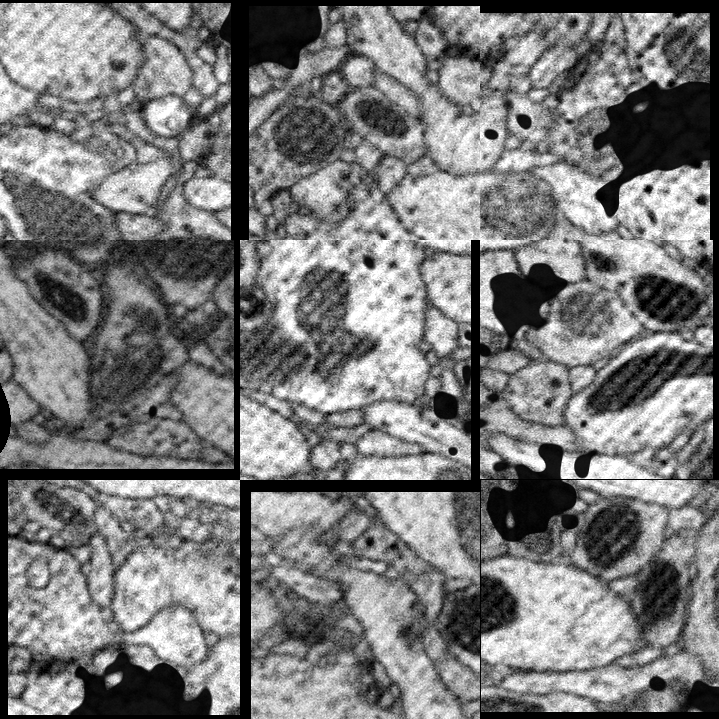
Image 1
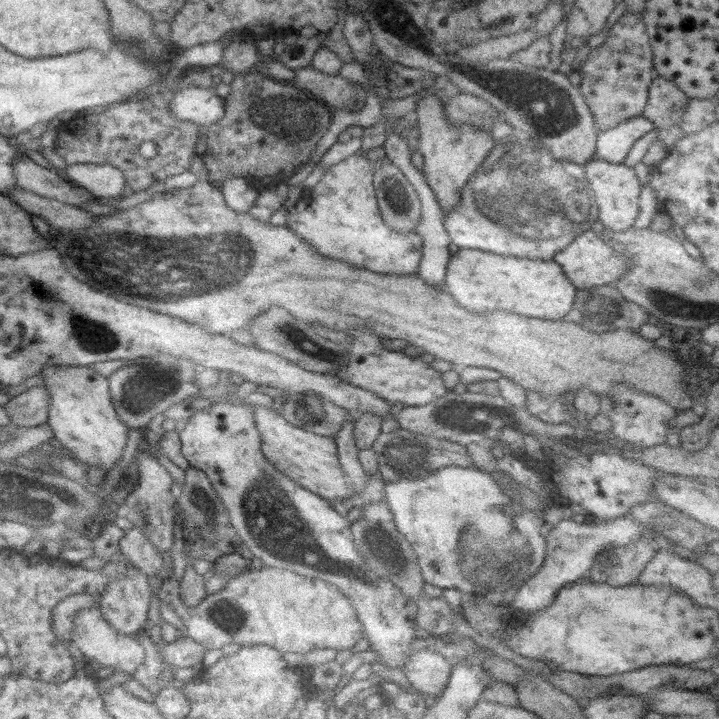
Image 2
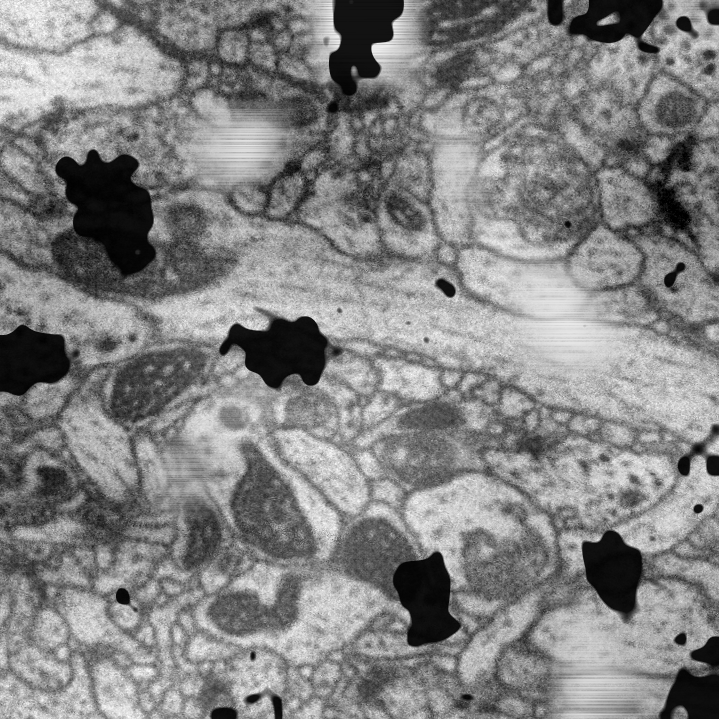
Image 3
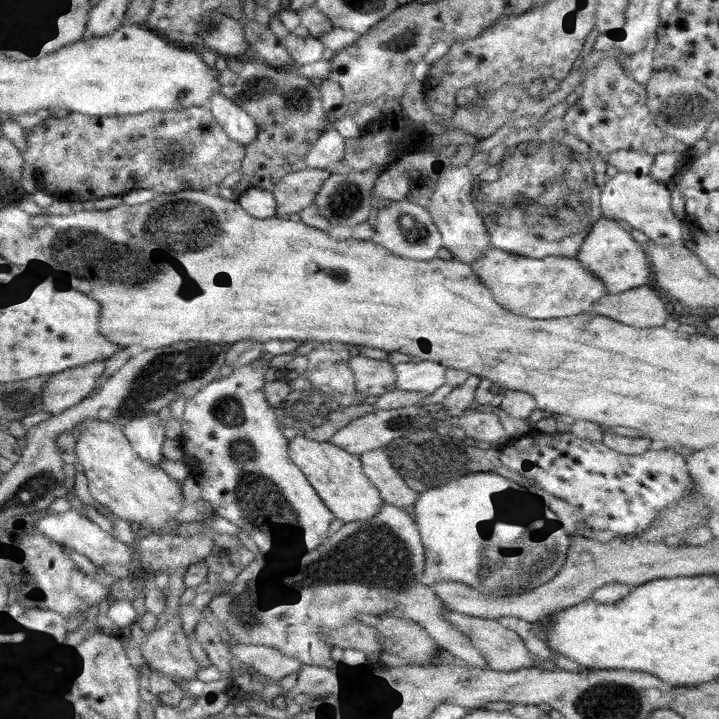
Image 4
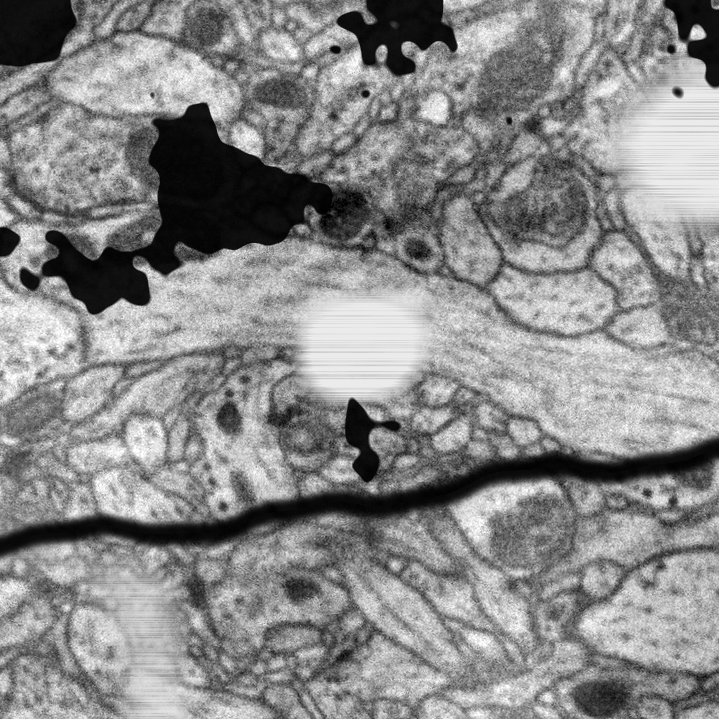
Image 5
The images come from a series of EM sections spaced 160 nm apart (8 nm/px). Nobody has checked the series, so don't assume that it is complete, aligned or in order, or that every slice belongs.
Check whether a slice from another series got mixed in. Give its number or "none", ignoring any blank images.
none

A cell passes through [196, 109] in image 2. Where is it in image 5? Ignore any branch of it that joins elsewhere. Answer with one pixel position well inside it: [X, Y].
[249, 147]

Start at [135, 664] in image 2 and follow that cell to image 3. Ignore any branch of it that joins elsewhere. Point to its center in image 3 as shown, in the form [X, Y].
[87, 612]

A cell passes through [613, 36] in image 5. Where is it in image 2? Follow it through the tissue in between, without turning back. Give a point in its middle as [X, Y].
[590, 15]

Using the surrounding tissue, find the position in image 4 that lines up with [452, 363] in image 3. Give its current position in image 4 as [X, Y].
[452, 363]

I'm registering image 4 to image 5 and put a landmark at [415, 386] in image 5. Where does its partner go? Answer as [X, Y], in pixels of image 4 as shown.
[413, 367]

